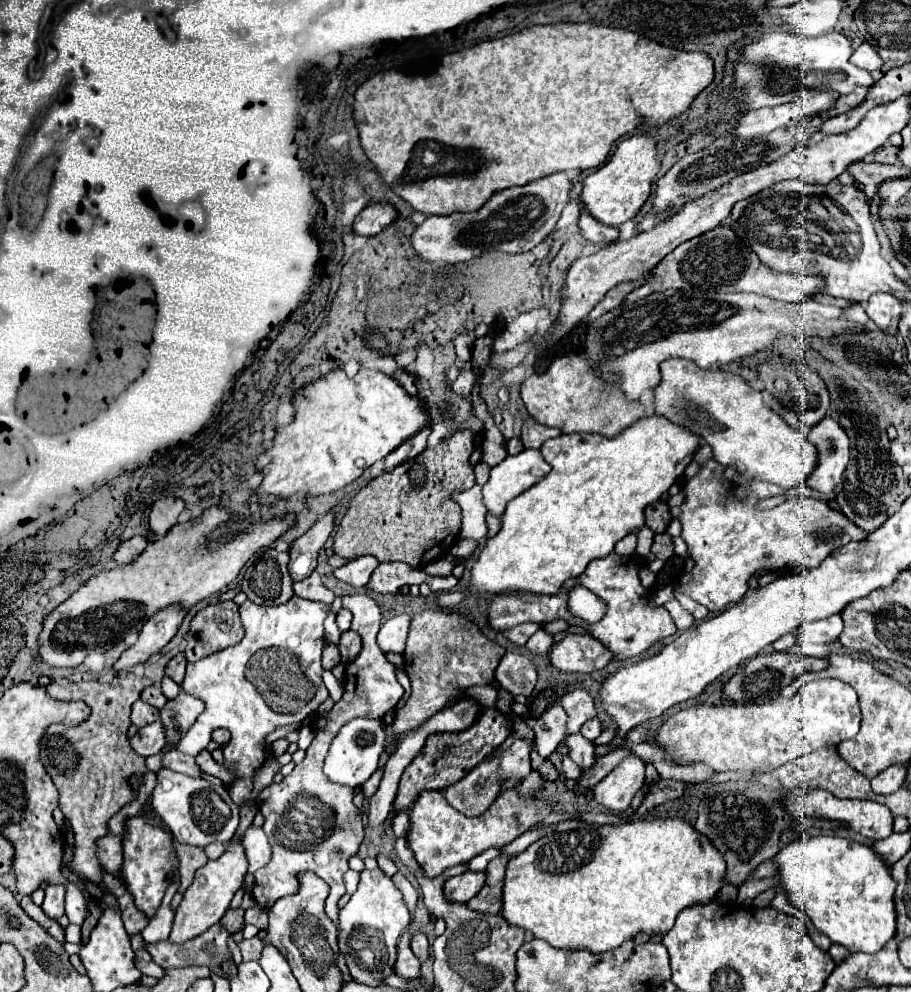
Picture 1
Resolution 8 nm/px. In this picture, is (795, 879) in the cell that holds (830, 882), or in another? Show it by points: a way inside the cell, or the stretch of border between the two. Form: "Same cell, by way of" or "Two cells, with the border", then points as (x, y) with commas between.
Same cell, by way of (814, 880)

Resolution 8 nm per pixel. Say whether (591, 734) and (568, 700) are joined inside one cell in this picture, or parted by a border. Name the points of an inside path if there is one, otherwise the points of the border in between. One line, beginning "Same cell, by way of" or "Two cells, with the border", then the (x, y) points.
Two cells, with the border (580, 733), (581, 726), (583, 726), (583, 724), (585, 724), (587, 720), (596, 717)

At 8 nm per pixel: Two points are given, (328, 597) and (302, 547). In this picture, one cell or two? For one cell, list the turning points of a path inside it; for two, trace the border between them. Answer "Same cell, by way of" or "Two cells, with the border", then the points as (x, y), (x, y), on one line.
Two cells, with the border (294, 583), (300, 582), (301, 580), (308, 578), (314, 571), (316, 571)

